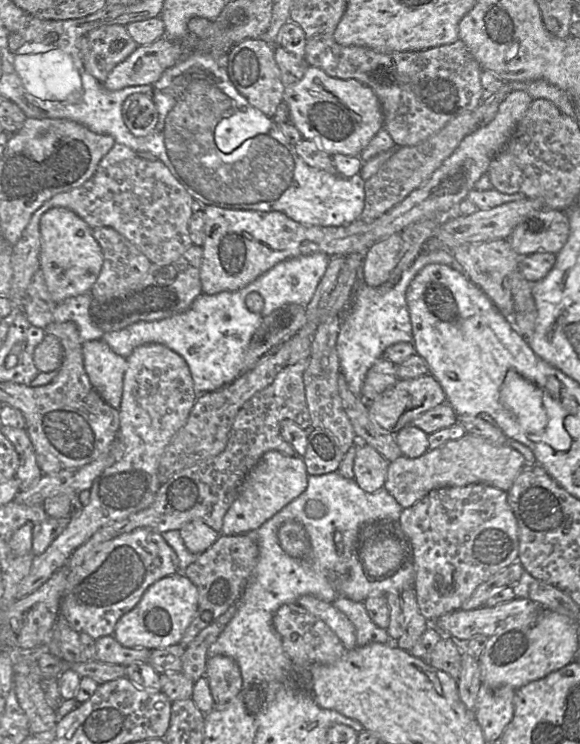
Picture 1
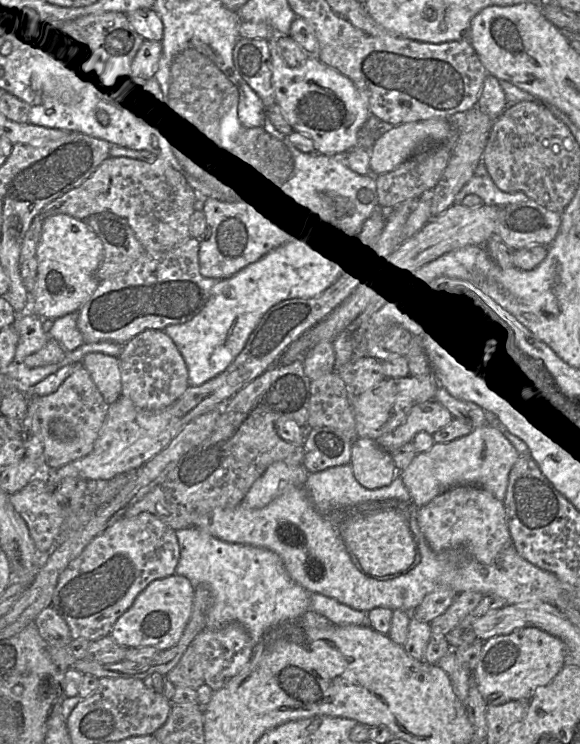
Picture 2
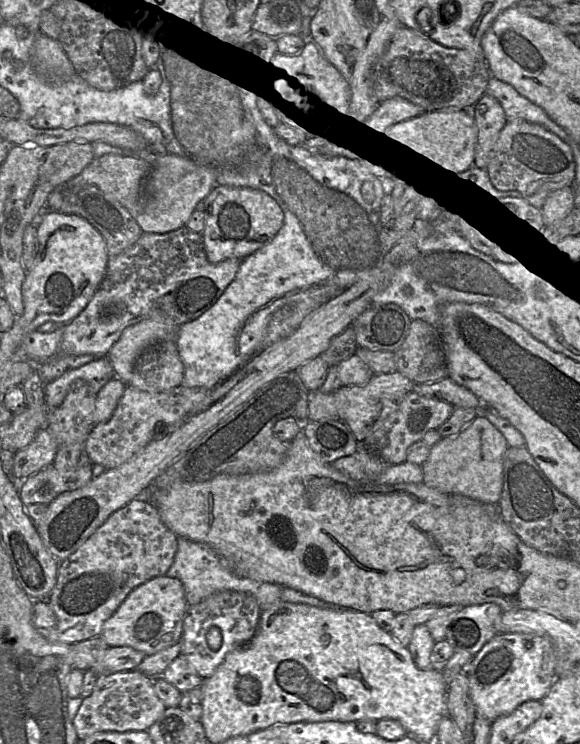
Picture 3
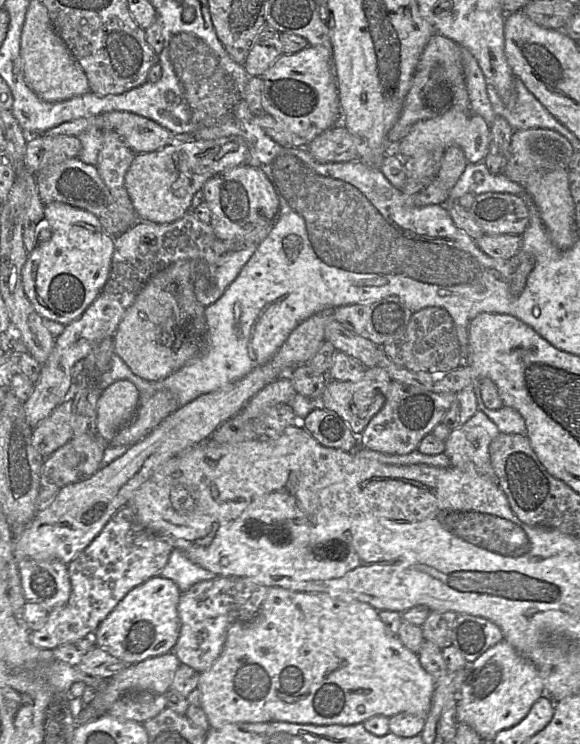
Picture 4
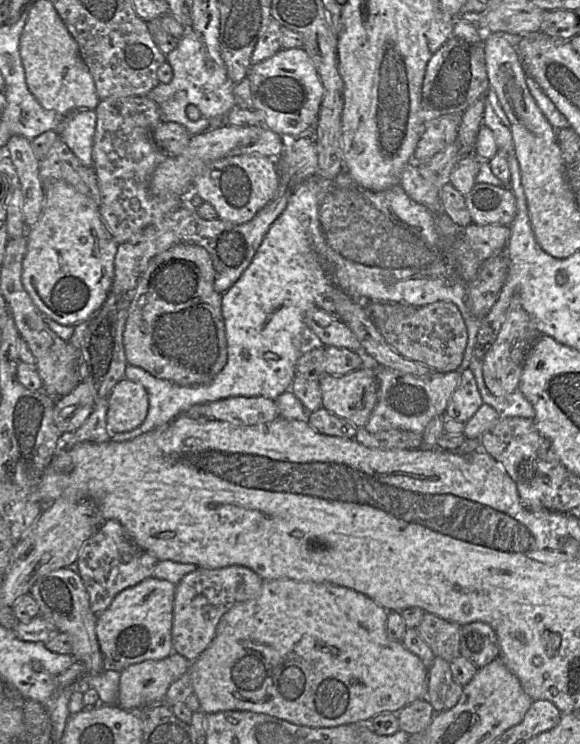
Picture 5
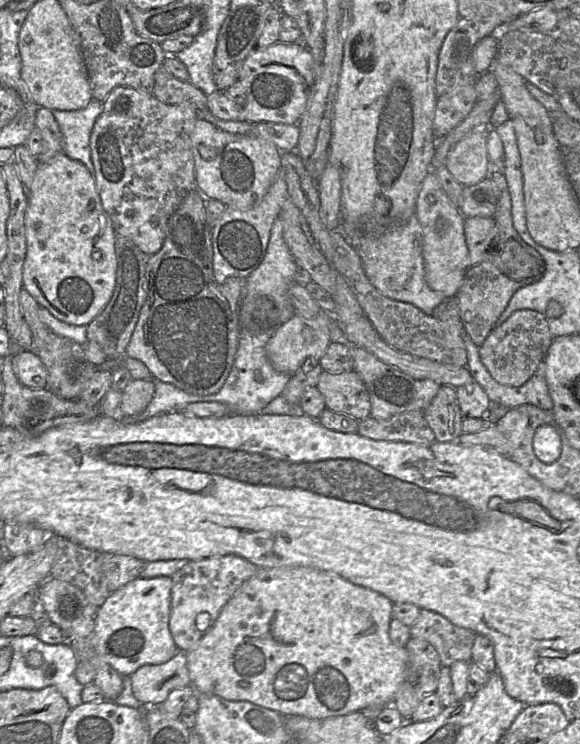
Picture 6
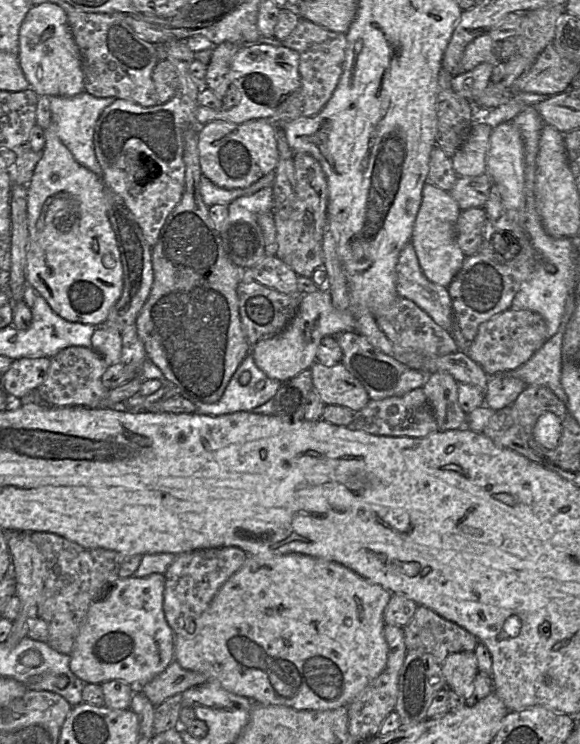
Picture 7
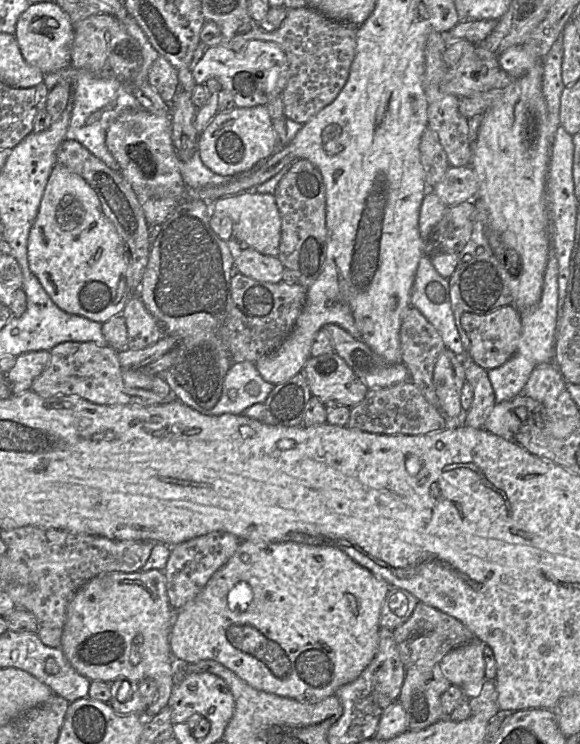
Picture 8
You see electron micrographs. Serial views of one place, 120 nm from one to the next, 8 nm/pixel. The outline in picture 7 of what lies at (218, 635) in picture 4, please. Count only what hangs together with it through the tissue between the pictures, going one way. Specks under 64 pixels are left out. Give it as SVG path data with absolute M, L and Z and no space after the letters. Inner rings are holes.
M238 547L199 549L176 555L165 576L163 610L175 636L192 638L196 620L209 606L219 588L244 564L245 551Z

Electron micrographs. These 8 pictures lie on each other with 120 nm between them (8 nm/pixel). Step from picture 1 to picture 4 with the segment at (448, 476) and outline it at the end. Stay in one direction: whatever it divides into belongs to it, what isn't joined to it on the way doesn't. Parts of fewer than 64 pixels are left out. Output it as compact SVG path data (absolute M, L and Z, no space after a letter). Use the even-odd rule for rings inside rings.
M477 410L465 424L452 430L445 440L443 453L450 461L449 467L462 470L474 466L480 473L493 477L489 446L499 433L497 426Z

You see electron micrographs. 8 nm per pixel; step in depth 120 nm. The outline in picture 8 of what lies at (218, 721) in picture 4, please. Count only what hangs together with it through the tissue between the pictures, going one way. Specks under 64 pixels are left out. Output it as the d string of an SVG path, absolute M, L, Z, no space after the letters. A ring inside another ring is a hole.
M241 540L235 553L211 576L200 593L181 609L173 610L170 649L176 663L194 664L201 660L215 660L257 690L298 701L320 701L335 695L341 686L354 681L374 658L379 643L380 611L390 587L385 580L357 564L336 547Z

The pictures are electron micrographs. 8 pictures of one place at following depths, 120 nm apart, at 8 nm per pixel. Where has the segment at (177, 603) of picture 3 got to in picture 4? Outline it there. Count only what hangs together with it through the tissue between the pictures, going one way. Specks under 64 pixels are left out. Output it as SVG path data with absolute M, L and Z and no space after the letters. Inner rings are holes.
M160 574L154 576L131 589L123 597L99 624L92 634L92 639L96 645L128 664L138 663L151 657L173 652L173 647L178 640L180 632L180 619L178 615L180 596L181 592L173 580L165 578Z

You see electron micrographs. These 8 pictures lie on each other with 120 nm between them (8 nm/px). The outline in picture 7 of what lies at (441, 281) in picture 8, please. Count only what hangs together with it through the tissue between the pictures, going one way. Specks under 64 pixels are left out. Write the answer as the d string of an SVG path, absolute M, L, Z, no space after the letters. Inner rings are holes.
M411 241L403 247L398 257L396 290L400 297L414 302L435 323L451 332L454 311L448 289L432 283L425 277Z

